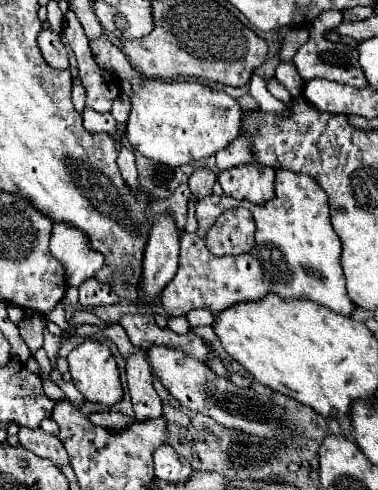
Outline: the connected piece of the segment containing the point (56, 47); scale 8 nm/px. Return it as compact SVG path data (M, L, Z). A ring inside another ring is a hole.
M43 27L37 35L37 45L43 53L43 59L55 67L55 69L67 69L69 67L69 61L67 61L67 49L65 45L61 43L61 37L59 33L55 33L53 29L49 27Z

